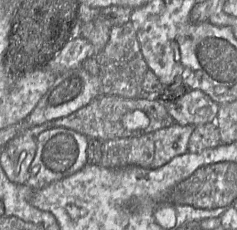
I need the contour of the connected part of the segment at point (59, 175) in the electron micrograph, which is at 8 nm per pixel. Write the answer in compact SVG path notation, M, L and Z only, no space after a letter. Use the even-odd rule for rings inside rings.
M57 127L47 129L35 136L36 154L30 165L27 185L34 191L52 182L64 179L81 170L87 163L88 138L71 129Z

